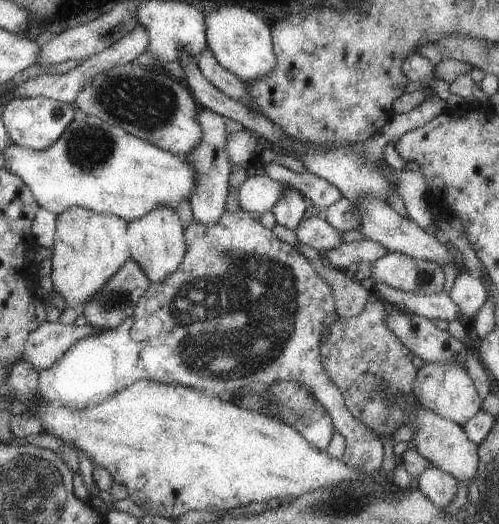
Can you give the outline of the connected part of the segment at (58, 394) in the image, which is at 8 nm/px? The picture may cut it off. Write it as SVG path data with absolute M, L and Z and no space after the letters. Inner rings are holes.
M240 211L240 213L222 213L220 221L214 223L214 225L202 225L198 223L196 219L192 219L190 225L184 226L184 237L186 240L186 253L182 263L178 265L178 269L168 275L164 281L158 281L158 283L151 283L150 287L146 289L146 293L140 297L137 306L135 307L132 317L128 317L122 321L118 327L106 330L94 334L80 341L77 341L73 346L66 352L54 365L51 365L48 369L43 369L40 372L40 391L41 399L48 401L48 403L58 406L64 406L71 410L81 410L88 406L95 406L102 403L104 400L110 399L115 393L120 393L122 389L126 389L129 385L132 385L136 381L160 381L160 383L174 383L182 384L190 388L200 389L203 392L208 393L210 396L218 396L226 400L231 399L231 392L238 388L245 386L252 387L265 385L270 387L278 381L298 381L303 383L311 389L311 392L316 396L316 399L324 405L327 413L330 413L332 418L334 429L345 437L345 449L344 454L340 461L350 465L350 467L356 467L356 469L362 469L362 471L372 473L378 471L382 465L382 457L384 457L384 447L382 446L382 440L370 427L362 425L361 421L354 419L350 415L350 411L344 403L344 397L340 393L340 389L334 385L334 381L328 377L328 373L324 371L324 365L322 365L322 357L320 357L320 341L323 335L324 321L325 319L336 313L336 303L334 301L334 293L330 289L330 285L318 275L318 271L312 267L309 259L306 259L304 255L298 253L296 249L290 244L281 241L277 238L272 230L266 228L260 221L260 213L248 213L248 211ZM134 323L144 323L144 325L152 325L152 337L146 341L135 341L132 338L132 327Z

